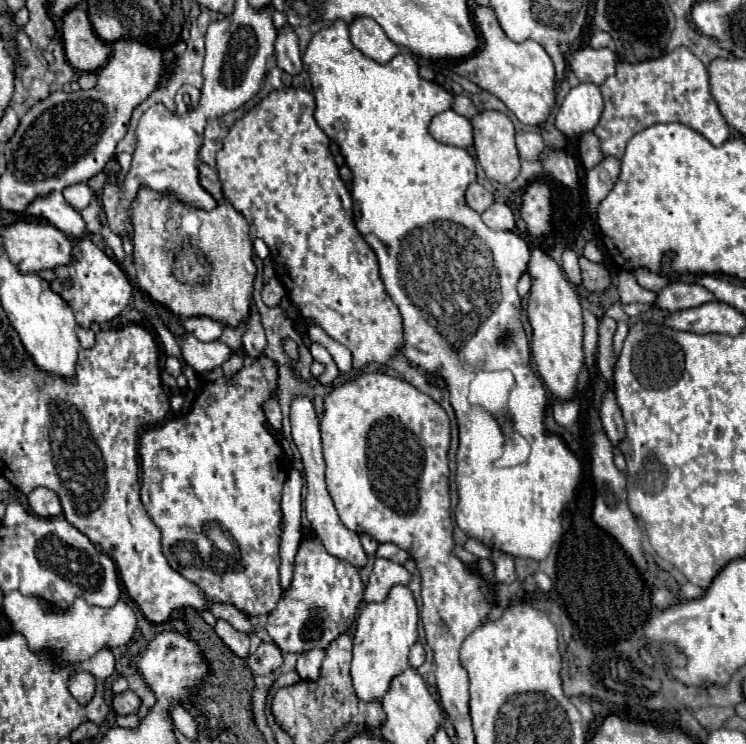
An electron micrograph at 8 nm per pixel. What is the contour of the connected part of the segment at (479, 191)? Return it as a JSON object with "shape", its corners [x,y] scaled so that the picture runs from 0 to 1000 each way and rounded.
{"shape":[[[633,246],[633,251],[627,251],[627,257],[625,257],[625,270],[635,284],[649,286],[662,273],[662,262],[657,257],[651,257],[646,249]]]}

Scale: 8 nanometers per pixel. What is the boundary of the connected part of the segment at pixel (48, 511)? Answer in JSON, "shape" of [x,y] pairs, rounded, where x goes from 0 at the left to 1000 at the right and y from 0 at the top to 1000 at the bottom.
{"shape":[[[51,655],[46,657],[40,665],[38,665],[38,679],[40,679],[40,687],[48,690],[51,695],[78,695],[83,690],[83,681],[80,681],[80,671],[72,660],[62,657],[62,655]]]}

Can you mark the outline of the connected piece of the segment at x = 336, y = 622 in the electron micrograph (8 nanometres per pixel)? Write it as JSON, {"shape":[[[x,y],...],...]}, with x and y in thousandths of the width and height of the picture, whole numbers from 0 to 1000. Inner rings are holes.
{"shape":[[[424,722],[408,724],[394,757],[391,789],[381,794],[370,821],[359,827],[357,848],[378,875],[408,878],[416,872],[437,872],[477,835],[485,802],[488,786],[483,781],[480,765],[440,746]]]}

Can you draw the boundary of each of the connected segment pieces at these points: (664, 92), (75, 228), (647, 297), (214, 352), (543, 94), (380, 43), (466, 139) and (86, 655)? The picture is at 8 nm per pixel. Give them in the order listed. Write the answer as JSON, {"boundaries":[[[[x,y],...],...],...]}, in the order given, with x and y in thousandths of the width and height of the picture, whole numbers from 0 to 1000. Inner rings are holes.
{"boundaries":[[[[917,63],[903,66],[890,79],[874,79],[869,85],[847,87],[828,82],[826,101],[815,103],[804,122],[810,130],[810,152],[796,171],[796,179],[804,184],[812,211],[834,211],[842,187],[879,165],[906,163],[922,168],[954,195],[968,195],[979,184],[979,171],[952,125],[946,90]]],[[[67,259],[64,265],[48,267],[38,278],[38,284],[46,292],[59,292],[62,297],[67,297],[75,308],[80,308],[99,327],[115,316],[115,297],[99,278],[88,273],[83,259]]],[[[831,364],[826,372],[826,388],[831,394],[834,407],[877,407],[879,397],[863,386],[855,383],[847,367]]],[[[247,450],[239,456],[244,477],[249,483],[252,491],[257,491],[265,501],[273,499],[284,499],[290,493],[295,493],[300,485],[308,483],[308,466],[295,461],[295,458],[284,458],[284,461],[271,461],[265,456],[257,456],[257,450]]],[[[635,9],[635,26],[649,50],[649,60],[638,74],[614,82],[609,95],[619,103],[627,103],[649,122],[665,128],[702,168],[727,173],[745,144],[745,95],[740,79],[713,52],[700,58],[681,52],[657,9]]],[[[493,23],[475,26],[469,34],[469,52],[491,77],[501,79],[504,85],[520,85],[536,71],[536,63],[517,50],[515,39],[501,26]]],[[[606,147],[584,155],[584,160],[576,168],[576,179],[584,190],[609,195],[609,198],[633,198],[635,192],[630,160],[614,152],[606,152]]],[[[16,794],[5,800],[5,821],[13,829],[19,845],[35,856],[43,875],[48,878],[67,875],[70,880],[75,880],[78,891],[91,894],[121,886],[137,870],[169,867],[182,848],[182,827],[177,816],[166,808],[158,808],[153,816],[139,819],[118,813],[113,805],[102,805],[97,816],[80,821],[62,816],[59,810],[54,810],[54,805],[43,805],[27,800],[24,794]]]]}

